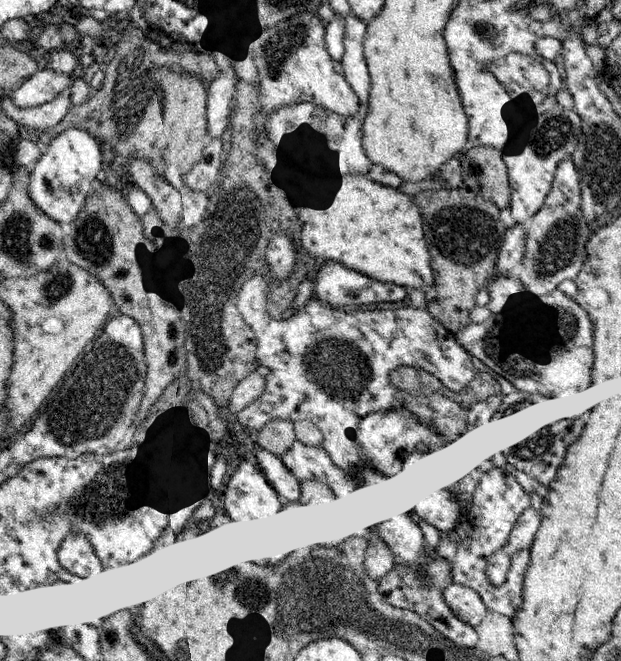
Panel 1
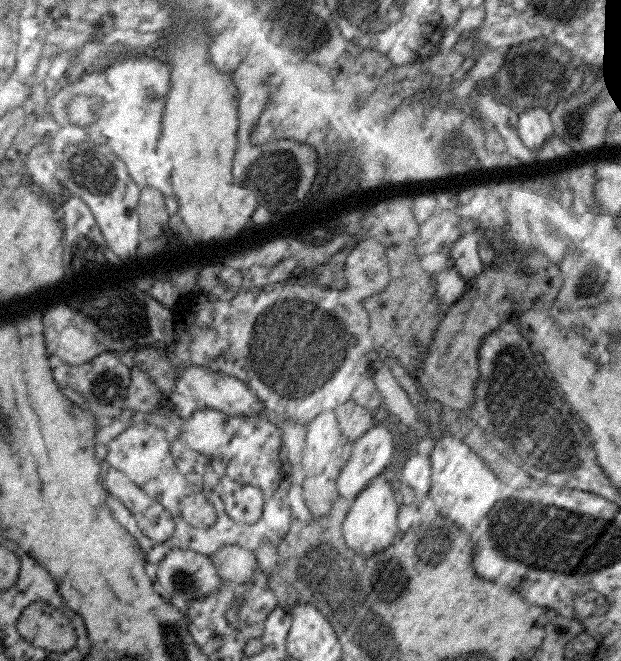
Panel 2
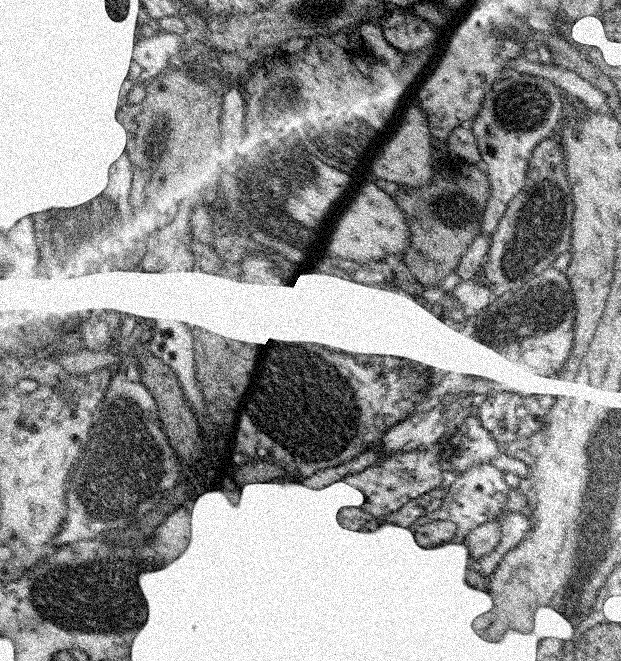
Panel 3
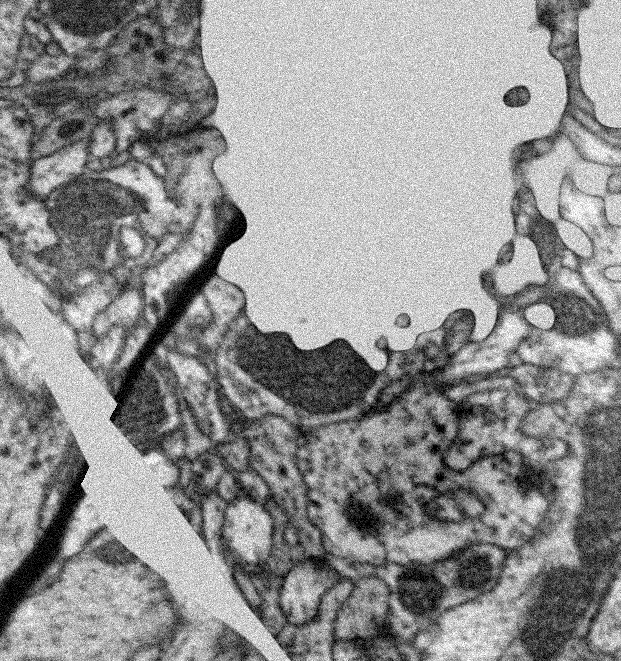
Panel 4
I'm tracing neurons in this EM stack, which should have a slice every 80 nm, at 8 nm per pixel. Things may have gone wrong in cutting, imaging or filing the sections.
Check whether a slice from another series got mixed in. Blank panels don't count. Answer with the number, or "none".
none

